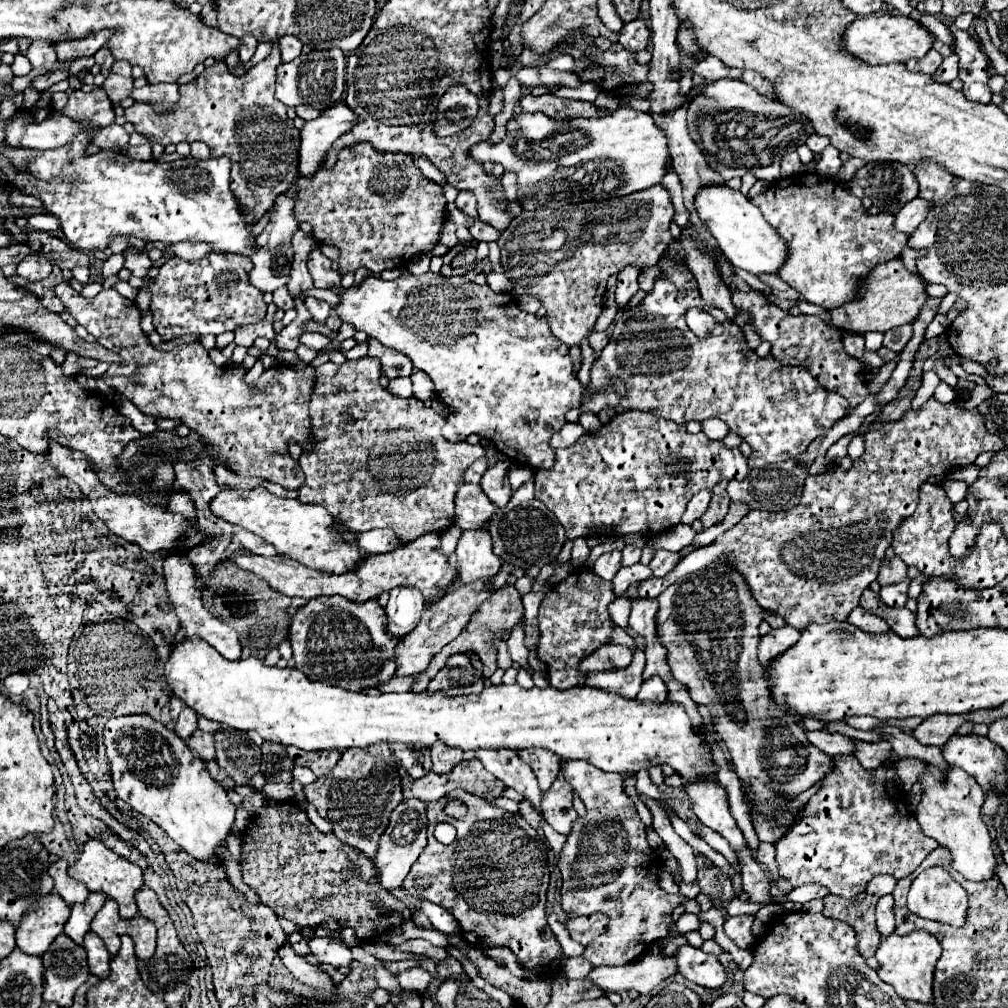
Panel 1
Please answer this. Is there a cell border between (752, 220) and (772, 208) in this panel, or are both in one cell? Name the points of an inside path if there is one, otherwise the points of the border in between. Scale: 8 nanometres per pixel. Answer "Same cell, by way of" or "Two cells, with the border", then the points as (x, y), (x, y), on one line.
Two cells, with the border (750, 199), (761, 210), (763, 218), (778, 231), (779, 236), (785, 241), (786, 258), (783, 265), (779, 268), (777, 275)

